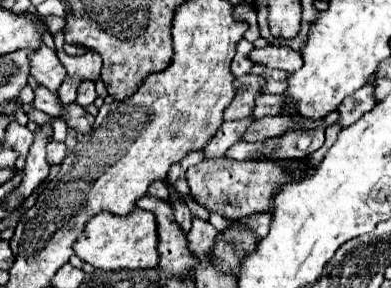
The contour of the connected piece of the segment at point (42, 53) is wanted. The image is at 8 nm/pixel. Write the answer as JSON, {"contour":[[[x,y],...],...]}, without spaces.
{"contour":[[[41,45],[37,51],[31,53],[29,65],[31,75],[37,79],[37,83],[45,85],[49,91],[57,91],[65,79],[65,69],[57,57],[57,51],[49,49],[47,45]]]}

